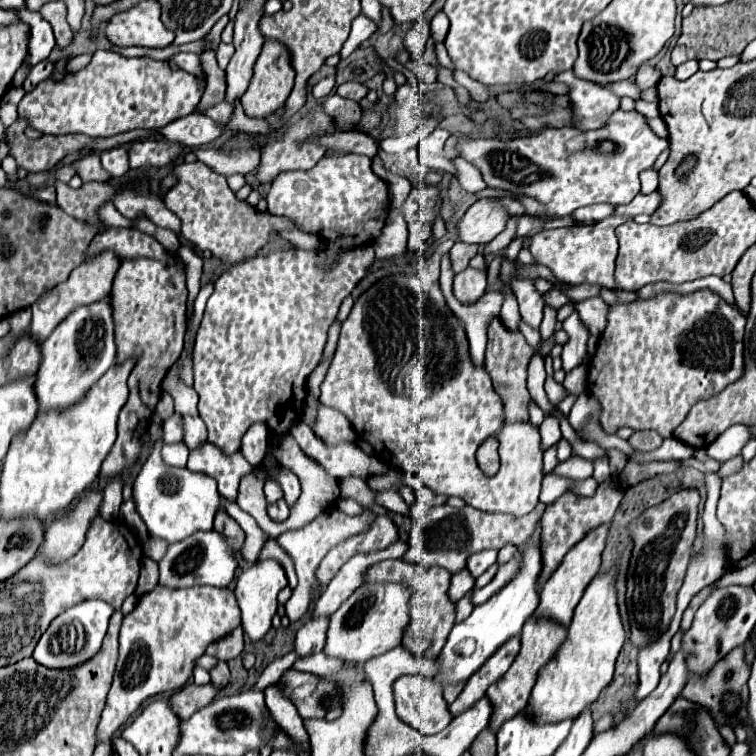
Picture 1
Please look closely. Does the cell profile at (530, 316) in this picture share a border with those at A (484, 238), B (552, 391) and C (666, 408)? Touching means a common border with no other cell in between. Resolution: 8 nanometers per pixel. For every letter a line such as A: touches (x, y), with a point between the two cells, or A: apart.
A: apart
B: apart
C: apart

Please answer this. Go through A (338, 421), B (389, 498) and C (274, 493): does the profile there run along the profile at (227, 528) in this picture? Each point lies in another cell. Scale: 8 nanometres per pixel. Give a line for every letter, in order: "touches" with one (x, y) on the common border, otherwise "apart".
A: apart
B: apart
C: apart

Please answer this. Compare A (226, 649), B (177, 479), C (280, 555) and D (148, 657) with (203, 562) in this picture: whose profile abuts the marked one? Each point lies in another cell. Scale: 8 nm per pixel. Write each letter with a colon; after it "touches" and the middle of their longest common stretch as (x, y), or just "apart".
A: apart
B: touches (189, 535)
C: apart
D: touches (192, 586)

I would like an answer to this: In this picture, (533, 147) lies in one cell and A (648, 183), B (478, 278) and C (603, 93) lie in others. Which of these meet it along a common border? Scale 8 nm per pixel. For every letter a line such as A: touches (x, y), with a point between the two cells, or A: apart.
A: touches (639, 175)
B: apart
C: touches (604, 124)

